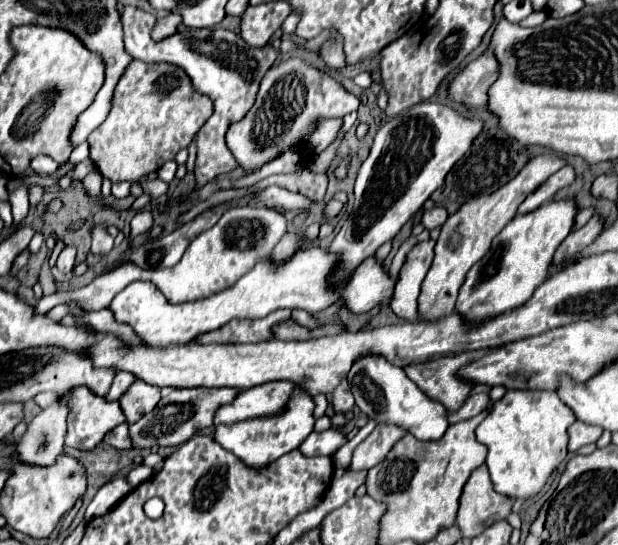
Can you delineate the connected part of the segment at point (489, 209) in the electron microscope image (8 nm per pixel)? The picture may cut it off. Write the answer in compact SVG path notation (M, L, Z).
M538 154L526 162L526 166L502 188L492 194L484 194L466 202L456 214L452 214L440 230L434 248L434 262L422 282L422 292L418 298L418 312L426 320L436 320L440 316L448 316L454 312L458 290L468 274L468 270L488 252L492 238L516 216L518 206L524 198L534 192L544 180L548 180L554 172L558 172L566 164L564 158L554 154Z

